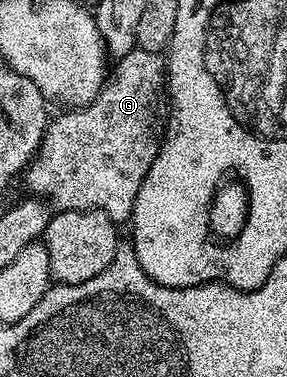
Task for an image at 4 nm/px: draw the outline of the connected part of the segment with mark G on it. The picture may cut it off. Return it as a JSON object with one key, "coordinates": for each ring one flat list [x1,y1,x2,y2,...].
{"coordinates":[[134,47,133,51,120,57,116,61,117,69,112,69,111,75,106,79,101,88,101,93,86,104,83,108,76,110,65,110,62,116,57,116,48,121,45,126,45,137,41,139,41,147,36,156,33,157,27,171,24,173,23,181,30,188,32,195,44,198,54,209,63,212,86,212,92,208,103,210,115,222,128,221,133,214,135,198,139,194,139,186,143,186,143,178,147,178,147,170,151,170,151,162,155,162,157,152,161,148,161,141,165,125,167,123,167,60,162,53,148,52,142,48]]}

